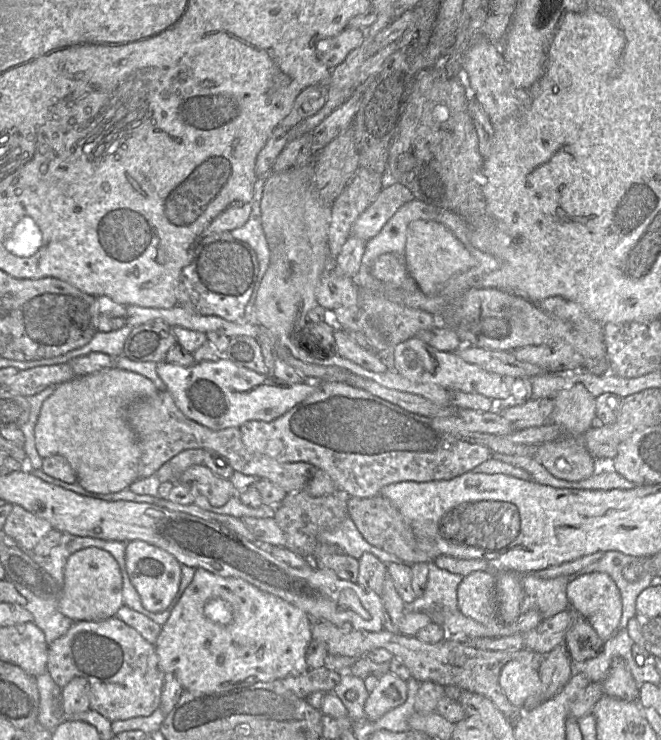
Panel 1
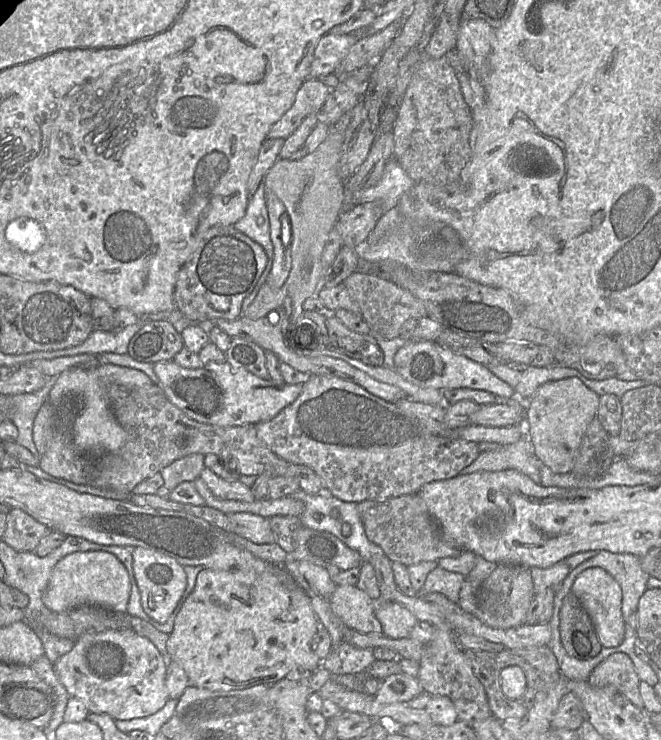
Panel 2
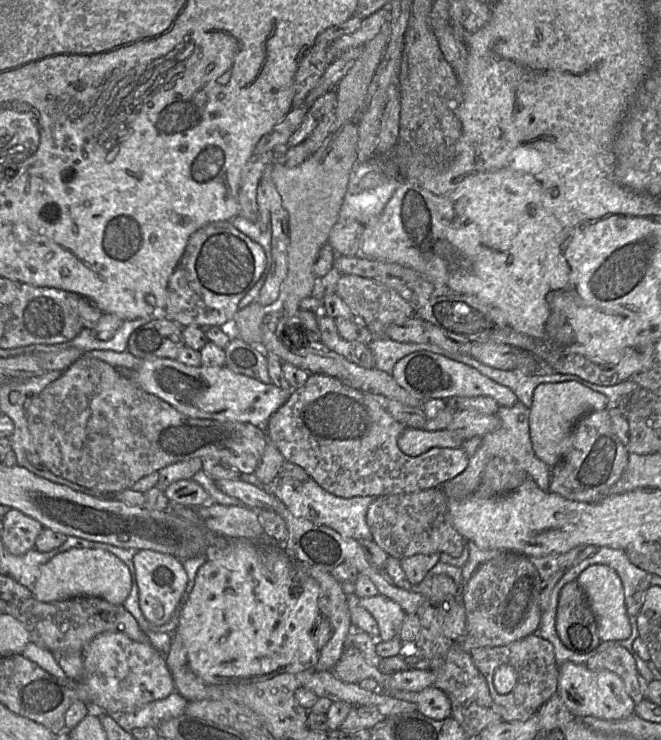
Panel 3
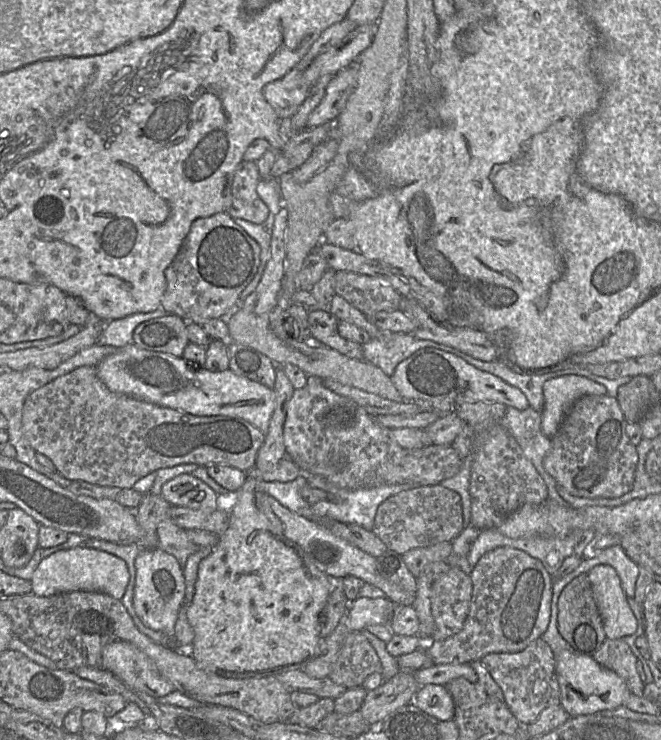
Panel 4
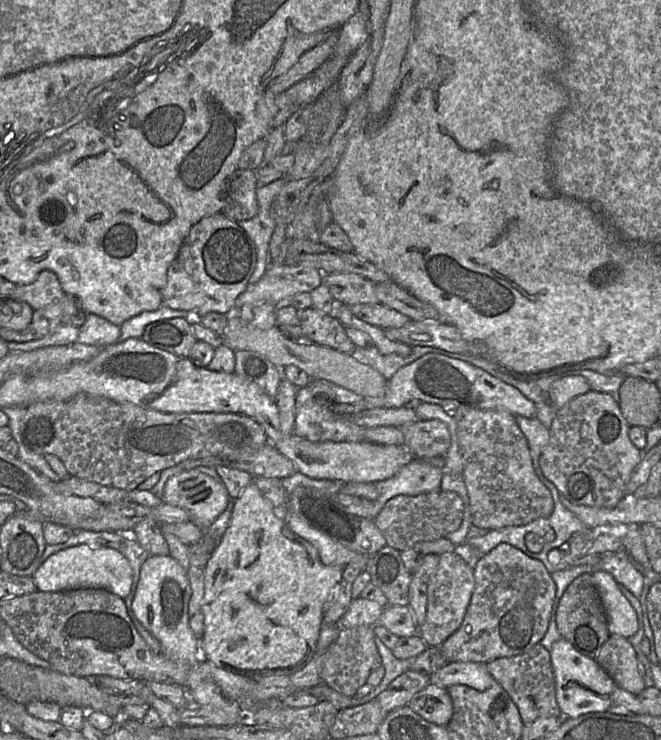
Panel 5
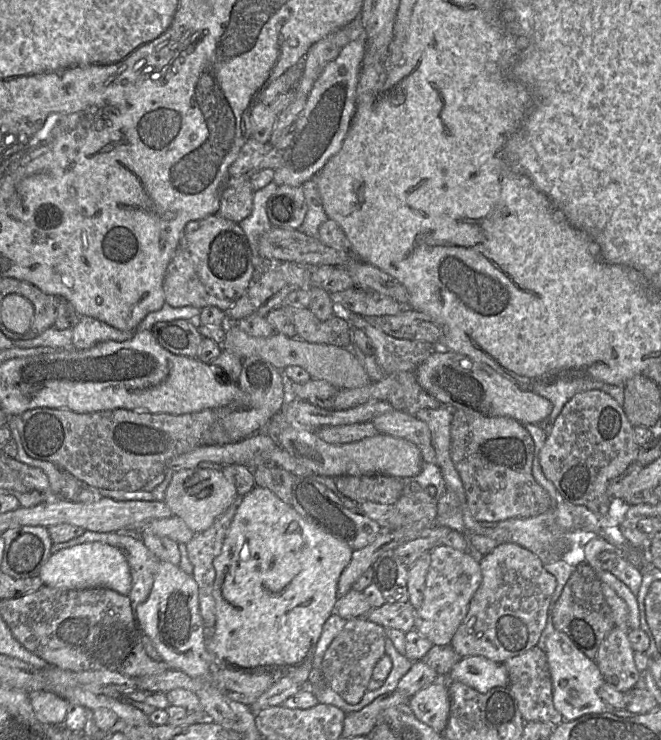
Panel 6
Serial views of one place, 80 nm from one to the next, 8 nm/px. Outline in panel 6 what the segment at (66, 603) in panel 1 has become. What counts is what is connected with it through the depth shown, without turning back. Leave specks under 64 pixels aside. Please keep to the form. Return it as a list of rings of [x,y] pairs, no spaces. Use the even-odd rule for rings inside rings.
[[[100,542],[59,550],[49,557],[38,576],[45,586],[58,589],[108,588],[122,595],[128,595],[131,589],[131,573],[125,557],[117,548]]]

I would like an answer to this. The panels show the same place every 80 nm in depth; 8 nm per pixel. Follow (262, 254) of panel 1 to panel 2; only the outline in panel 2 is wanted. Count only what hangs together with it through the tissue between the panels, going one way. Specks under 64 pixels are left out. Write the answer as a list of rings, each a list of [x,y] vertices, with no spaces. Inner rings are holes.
[[[263,181],[250,197],[245,215],[233,225],[233,228],[261,245],[267,255],[267,264],[262,275],[251,293],[242,302],[242,315],[255,299],[261,286],[265,284],[272,268],[273,246],[270,239],[269,217],[266,208],[265,186]]]

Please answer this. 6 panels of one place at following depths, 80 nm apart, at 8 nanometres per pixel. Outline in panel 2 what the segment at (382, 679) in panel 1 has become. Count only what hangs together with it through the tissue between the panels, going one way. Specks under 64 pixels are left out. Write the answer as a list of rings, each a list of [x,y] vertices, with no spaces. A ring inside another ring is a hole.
[[[404,673],[392,674],[379,681],[374,696],[382,704],[406,703],[424,692],[417,677]]]

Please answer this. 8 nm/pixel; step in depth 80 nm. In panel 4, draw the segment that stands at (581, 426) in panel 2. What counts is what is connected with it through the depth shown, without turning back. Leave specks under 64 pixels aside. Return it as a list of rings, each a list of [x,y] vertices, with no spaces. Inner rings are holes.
[[[577,375],[549,380],[543,385],[544,408],[541,429],[552,439],[559,431],[572,405],[581,397],[606,395],[606,388],[597,382]]]

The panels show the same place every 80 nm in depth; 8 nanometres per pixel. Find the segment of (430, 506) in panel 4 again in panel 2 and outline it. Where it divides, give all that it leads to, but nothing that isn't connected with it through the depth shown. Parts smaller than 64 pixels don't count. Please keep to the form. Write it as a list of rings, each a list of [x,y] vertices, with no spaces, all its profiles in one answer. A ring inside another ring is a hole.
[[[417,494],[382,502],[365,500],[358,503],[358,511],[367,538],[378,545],[392,562],[411,566],[424,561],[438,561],[444,557],[459,557],[462,553],[459,547],[445,541],[438,522]]]

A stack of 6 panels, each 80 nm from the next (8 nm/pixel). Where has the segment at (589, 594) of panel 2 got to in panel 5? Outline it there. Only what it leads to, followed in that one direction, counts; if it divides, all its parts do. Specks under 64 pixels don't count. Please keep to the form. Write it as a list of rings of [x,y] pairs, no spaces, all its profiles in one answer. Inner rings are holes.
[[[596,570],[591,576],[605,608],[610,635],[616,634],[629,638],[638,629],[635,610],[623,596],[619,584],[610,573]]]

